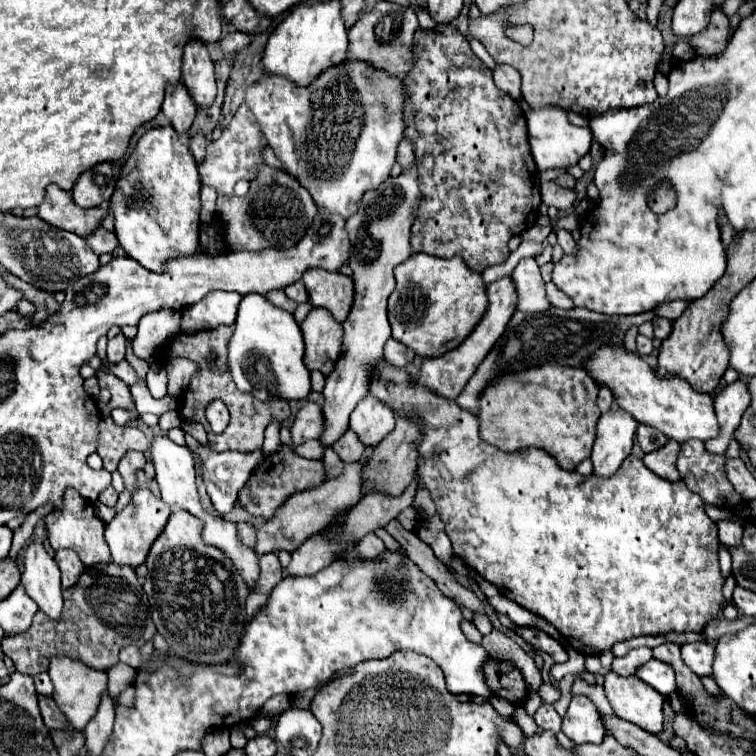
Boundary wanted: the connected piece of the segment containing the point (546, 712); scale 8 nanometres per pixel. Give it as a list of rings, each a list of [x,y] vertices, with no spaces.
[[[542,704],[538,708],[538,712],[534,714],[534,720],[538,724],[538,728],[542,730],[550,730],[550,732],[560,732],[560,726],[562,726],[562,718],[558,716],[558,712],[554,710],[552,704]]]

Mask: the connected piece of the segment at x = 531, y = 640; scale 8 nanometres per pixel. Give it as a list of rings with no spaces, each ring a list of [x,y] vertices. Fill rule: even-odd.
[[[516,626],[516,634],[522,636],[530,646],[546,652],[552,656],[554,662],[566,662],[568,654],[562,648],[562,644],[558,640],[554,640],[552,636],[548,636],[546,632],[538,630],[538,628],[528,628],[528,626]]]

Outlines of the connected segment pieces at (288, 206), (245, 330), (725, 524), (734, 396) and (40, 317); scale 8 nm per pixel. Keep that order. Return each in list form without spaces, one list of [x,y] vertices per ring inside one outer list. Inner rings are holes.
[[[266,164],[260,166],[256,180],[250,184],[248,196],[244,198],[220,196],[216,204],[216,214],[224,222],[226,244],[232,250],[264,250],[264,248],[286,250],[304,236],[316,212],[318,210],[312,196],[304,186],[300,186],[300,182],[296,182],[296,178]]]
[[[262,294],[244,296],[228,346],[228,368],[236,386],[262,402],[274,398],[304,400],[310,394],[310,370],[302,358],[304,340],[294,316],[272,306]]]
[[[718,520],[718,536],[724,546],[738,546],[742,542],[742,526],[734,520]]]
[[[736,380],[734,384],[728,384],[718,396],[716,396],[716,418],[720,422],[720,434],[712,440],[708,440],[704,446],[710,454],[724,454],[728,448],[728,442],[734,436],[736,426],[740,424],[740,418],[744,410],[750,404],[750,392],[746,388],[744,380]]]
[[[4,270],[4,280],[12,282],[12,286],[16,286],[16,290],[24,290],[24,298],[36,306],[36,312],[32,317],[33,324],[38,325],[46,322],[48,316],[52,316],[60,310],[60,304],[54,300],[54,296],[50,292],[28,286],[28,282],[22,282],[14,274],[10,274],[8,270]]]

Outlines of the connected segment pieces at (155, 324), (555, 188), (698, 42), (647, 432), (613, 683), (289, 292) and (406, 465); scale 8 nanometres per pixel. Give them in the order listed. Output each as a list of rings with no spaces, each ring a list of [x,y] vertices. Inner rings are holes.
[[[164,308],[150,312],[138,324],[138,334],[132,340],[132,352],[148,364],[154,364],[158,350],[176,338],[176,334],[180,334],[178,310]]]
[[[542,182],[542,202],[546,206],[554,206],[558,210],[568,210],[576,202],[576,192],[558,186],[556,182]]]
[[[722,8],[712,10],[712,18],[708,28],[704,28],[700,34],[696,34],[690,44],[698,50],[700,56],[712,56],[720,54],[726,48],[728,40],[728,16],[722,12]]]
[[[640,424],[636,436],[638,436],[640,448],[642,448],[646,454],[652,452],[652,450],[662,448],[662,446],[668,442],[668,438],[666,438],[662,432],[658,432],[656,428],[652,428],[652,426],[648,426],[648,424]]]
[[[608,672],[604,676],[604,690],[612,710],[644,728],[646,732],[662,732],[662,704],[664,696],[636,676],[618,676]]]
[[[298,280],[298,282],[294,282],[294,284],[290,284],[290,286],[286,286],[286,288],[284,288],[284,292],[286,292],[286,296],[288,296],[290,300],[294,300],[296,304],[310,302],[308,292],[306,292],[306,288],[304,288],[304,284],[302,284],[300,280]]]
[[[396,416],[396,428],[390,432],[368,456],[368,470],[364,470],[364,494],[372,490],[380,490],[380,494],[402,494],[404,486],[412,482],[412,474],[416,472],[416,442],[420,440],[420,424],[408,418]]]

